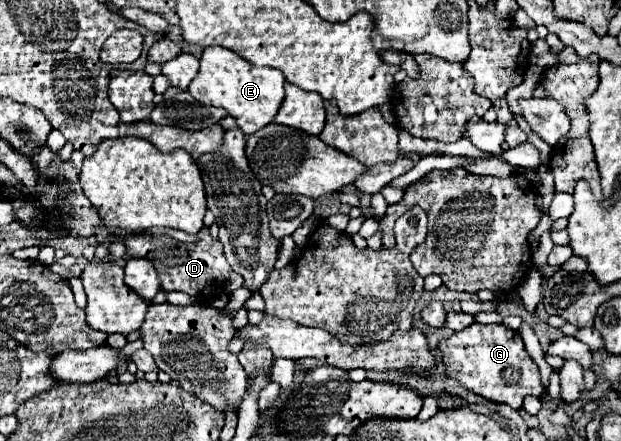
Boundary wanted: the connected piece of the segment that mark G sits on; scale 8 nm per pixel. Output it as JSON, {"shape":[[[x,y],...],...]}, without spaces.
{"shape":[[[472,323],[470,327],[456,331],[452,337],[442,339],[436,351],[442,355],[442,363],[450,379],[456,379],[462,387],[488,401],[508,403],[512,409],[518,409],[526,395],[540,397],[542,393],[536,363],[526,353],[520,335],[504,325]]]}

